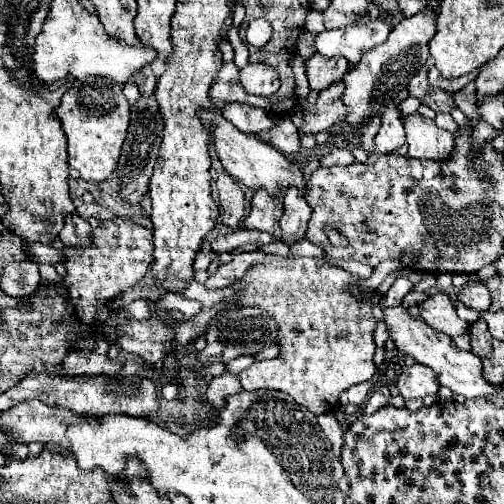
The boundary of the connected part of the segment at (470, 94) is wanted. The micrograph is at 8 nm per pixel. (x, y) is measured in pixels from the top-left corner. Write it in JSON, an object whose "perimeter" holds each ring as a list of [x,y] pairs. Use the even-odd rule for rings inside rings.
{"perimeter":[[[468,83],[462,90],[454,95],[454,102],[461,109],[464,115],[471,121],[473,129],[476,129],[479,122],[479,115],[476,106],[475,83]]]}

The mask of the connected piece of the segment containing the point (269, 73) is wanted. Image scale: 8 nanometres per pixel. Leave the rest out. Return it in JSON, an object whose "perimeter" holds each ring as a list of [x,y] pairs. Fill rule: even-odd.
{"perimeter":[[[247,63],[239,75],[243,87],[253,95],[273,95],[279,89],[279,73],[271,65]]]}

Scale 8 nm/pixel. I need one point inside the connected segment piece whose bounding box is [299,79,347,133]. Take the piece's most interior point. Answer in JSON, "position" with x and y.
{"position":[329,109]}

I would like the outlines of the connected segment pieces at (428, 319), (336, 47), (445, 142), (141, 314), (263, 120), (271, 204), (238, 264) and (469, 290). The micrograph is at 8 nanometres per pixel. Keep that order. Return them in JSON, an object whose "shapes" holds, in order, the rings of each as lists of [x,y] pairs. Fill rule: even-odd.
{"shapes":[[[[441,291],[441,293],[425,299],[423,303],[419,303],[419,311],[421,311],[419,313],[421,319],[429,327],[433,327],[433,329],[437,329],[437,331],[441,331],[441,333],[445,333],[449,337],[467,333],[469,323],[457,317],[455,305],[453,305],[451,297],[445,291]]],[[[383,13],[379,17],[357,21],[343,29],[329,29],[315,37],[315,49],[325,57],[345,57],[351,65],[359,63],[363,51],[383,43],[393,29],[393,15]]],[[[413,113],[403,117],[403,127],[409,145],[409,157],[415,159],[447,159],[453,147],[453,135],[435,125],[433,119]]],[[[145,299],[133,301],[125,310],[137,320],[148,320],[152,317],[152,310]]],[[[229,103],[223,111],[223,117],[231,121],[239,131],[249,135],[257,135],[275,125],[275,117],[269,115],[267,111],[251,105],[241,105],[241,103]]],[[[257,191],[251,203],[251,213],[245,217],[245,229],[267,231],[275,237],[281,237],[279,219],[283,215],[283,207],[279,203],[279,195],[271,195],[267,191]]],[[[259,249],[259,251],[253,251],[253,253],[239,253],[235,255],[229,263],[225,265],[219,265],[219,269],[215,271],[215,275],[211,275],[207,281],[205,281],[205,287],[207,289],[225,289],[225,287],[231,287],[235,283],[239,283],[243,279],[243,275],[257,263],[261,263],[265,257],[265,253]]],[[[469,283],[469,285],[465,285],[459,291],[457,299],[463,301],[467,307],[477,309],[477,311],[489,309],[489,305],[491,305],[491,293],[489,293],[487,285],[483,285],[483,283]]]]}

